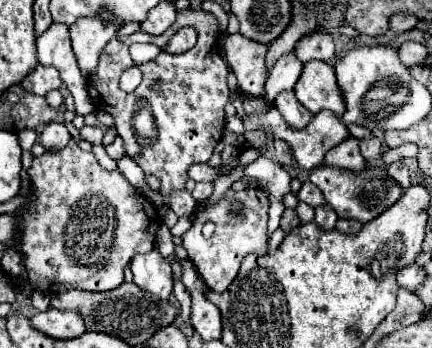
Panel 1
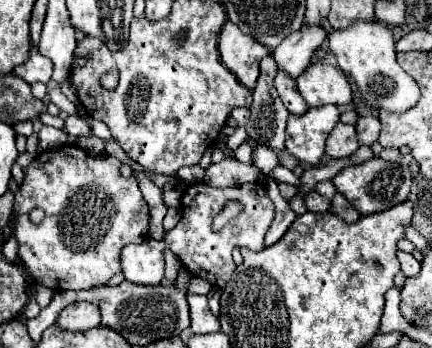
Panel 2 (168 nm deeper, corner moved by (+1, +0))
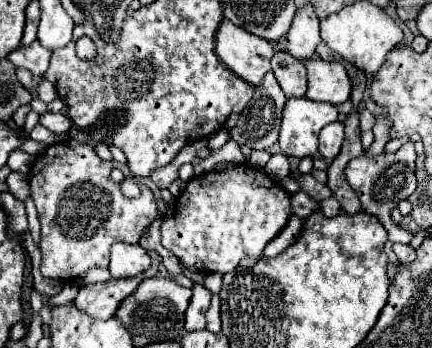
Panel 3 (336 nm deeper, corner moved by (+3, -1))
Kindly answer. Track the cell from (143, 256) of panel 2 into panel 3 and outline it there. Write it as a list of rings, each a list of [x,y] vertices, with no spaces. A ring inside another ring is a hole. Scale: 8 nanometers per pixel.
[[[116,243],[110,251],[110,275],[114,279],[138,277],[146,273],[152,265],[148,251],[140,245],[130,243]]]

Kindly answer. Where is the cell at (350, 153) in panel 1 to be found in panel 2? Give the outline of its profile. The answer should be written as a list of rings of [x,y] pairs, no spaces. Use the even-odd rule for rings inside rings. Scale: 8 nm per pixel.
[[[338,122],[330,136],[326,138],[326,154],[330,158],[344,158],[350,156],[354,150],[358,148],[358,140],[356,140],[356,128]]]

